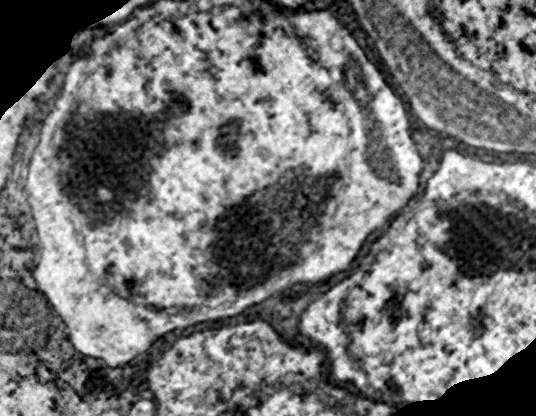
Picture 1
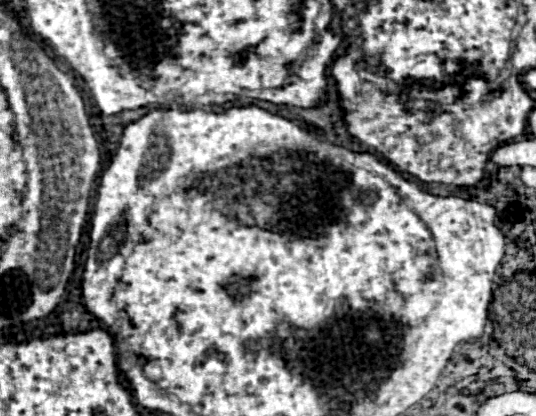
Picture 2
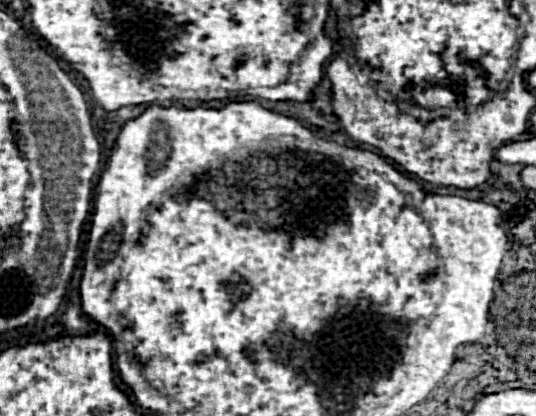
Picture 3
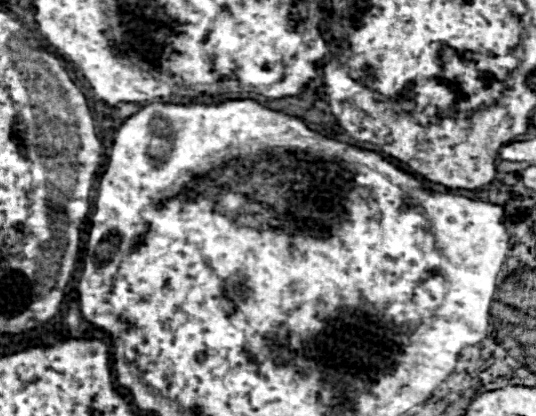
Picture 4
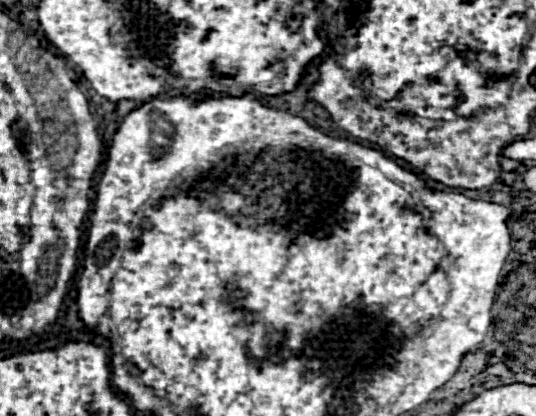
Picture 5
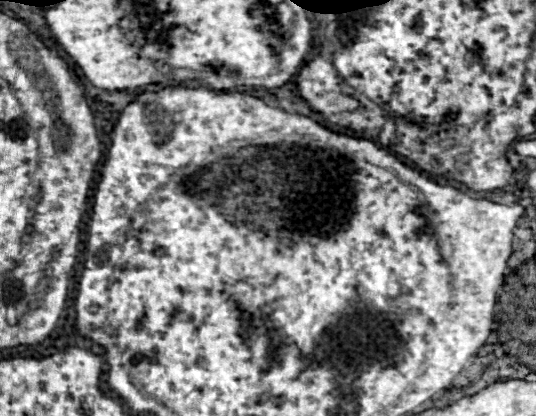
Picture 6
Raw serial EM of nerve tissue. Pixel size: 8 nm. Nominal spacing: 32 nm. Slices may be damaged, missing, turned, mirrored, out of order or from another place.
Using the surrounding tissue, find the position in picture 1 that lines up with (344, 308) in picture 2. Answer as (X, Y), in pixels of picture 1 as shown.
(143, 193)

